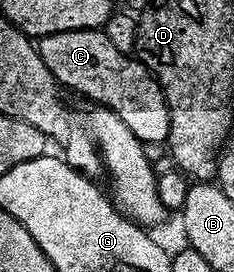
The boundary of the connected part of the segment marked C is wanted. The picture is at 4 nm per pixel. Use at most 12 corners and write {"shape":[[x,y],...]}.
{"shape":[[102,30],[37,48],[59,85],[167,143],[159,82]]}

